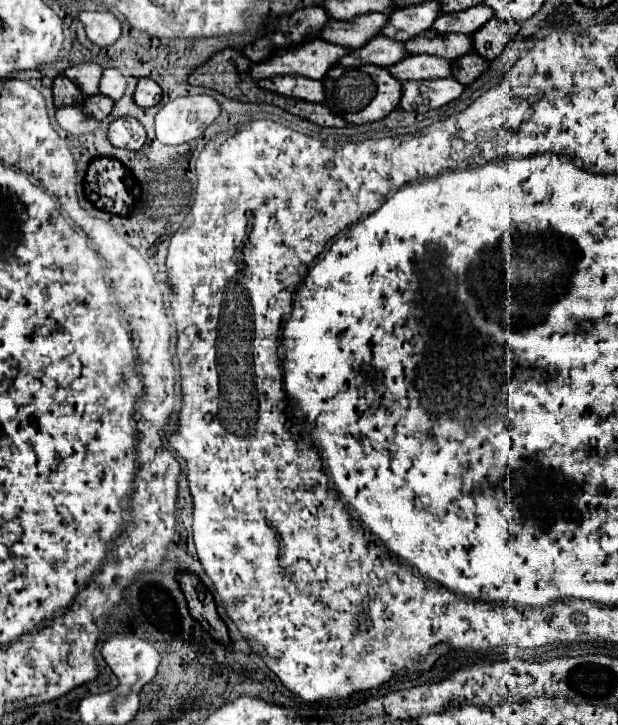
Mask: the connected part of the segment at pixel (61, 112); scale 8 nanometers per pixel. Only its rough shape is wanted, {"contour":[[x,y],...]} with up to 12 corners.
{"contour":[[76,106],[56,110],[56,122],[82,136],[98,128],[98,120]]}

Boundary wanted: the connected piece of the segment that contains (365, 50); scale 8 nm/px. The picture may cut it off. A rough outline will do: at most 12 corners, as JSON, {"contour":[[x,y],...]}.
{"contour":[[382,34],[370,44],[350,50],[338,64],[348,68],[400,62],[406,54],[402,42]]}

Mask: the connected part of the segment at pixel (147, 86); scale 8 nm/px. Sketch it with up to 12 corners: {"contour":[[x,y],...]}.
{"contour":[[150,78],[138,80],[134,102],[142,108],[158,104],[160,86]]}

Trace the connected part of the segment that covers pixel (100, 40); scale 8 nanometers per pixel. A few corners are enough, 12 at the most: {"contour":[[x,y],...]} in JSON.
{"contour":[[80,12],[86,36],[110,46],[120,36],[112,12]]}

